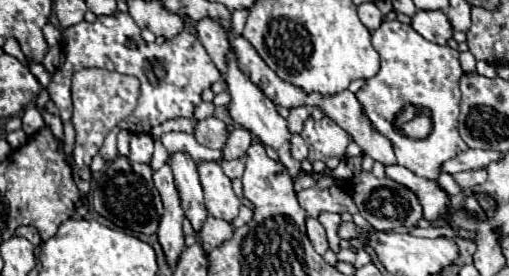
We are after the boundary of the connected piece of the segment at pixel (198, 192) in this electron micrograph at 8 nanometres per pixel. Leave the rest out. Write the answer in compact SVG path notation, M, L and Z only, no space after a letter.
M186 153L170 155L170 163L172 163L176 187L180 191L182 209L184 209L188 221L192 223L196 237L200 237L200 229L204 225L204 219L208 217L208 211L204 207L204 193L202 193L202 185L198 181L196 163Z

